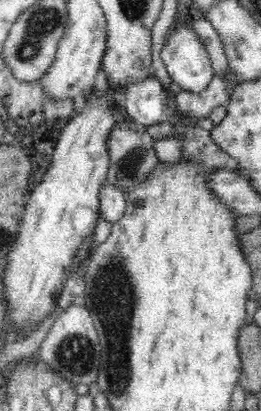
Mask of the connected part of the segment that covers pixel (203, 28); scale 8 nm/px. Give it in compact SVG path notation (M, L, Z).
M196 17L192 28L198 33L198 38L205 45L214 75L220 76L220 78L227 77L229 74L228 60L220 35L213 28L213 25L207 19Z

